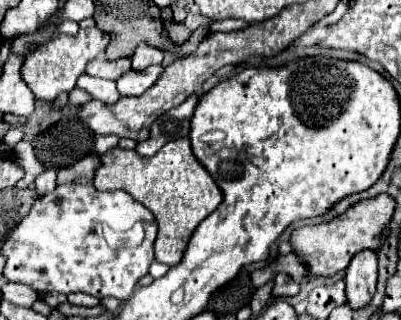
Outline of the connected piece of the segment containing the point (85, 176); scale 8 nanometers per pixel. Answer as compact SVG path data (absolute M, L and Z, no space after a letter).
M87 155L83 161L79 161L77 165L73 167L67 167L67 169L59 169L57 171L57 183L81 183L81 185L87 185L93 181L93 175L95 175L95 169L99 167L101 163L101 155Z

